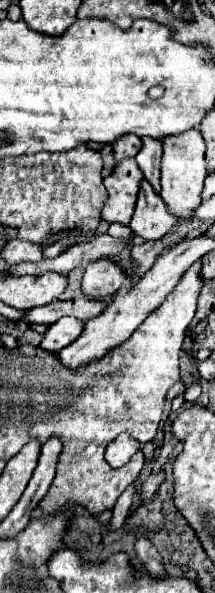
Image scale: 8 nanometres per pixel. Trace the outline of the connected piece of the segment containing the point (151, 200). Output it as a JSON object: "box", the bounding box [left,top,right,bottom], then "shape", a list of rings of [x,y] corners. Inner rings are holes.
{"box":[129,180,177,240],"shape":[[[143,180],[139,200],[135,206],[135,214],[129,222],[129,228],[133,230],[133,234],[141,236],[143,240],[159,240],[169,232],[169,228],[175,222],[177,218],[169,214],[161,196],[157,196],[151,184]]]}

